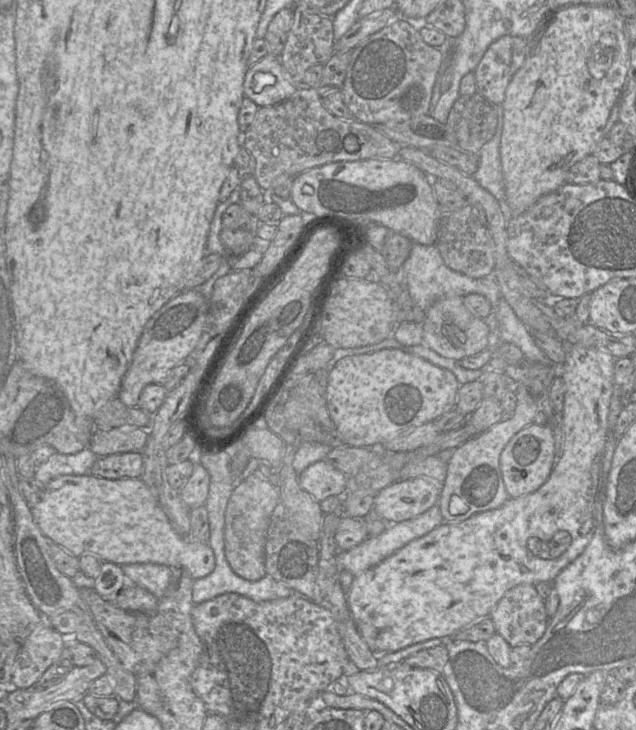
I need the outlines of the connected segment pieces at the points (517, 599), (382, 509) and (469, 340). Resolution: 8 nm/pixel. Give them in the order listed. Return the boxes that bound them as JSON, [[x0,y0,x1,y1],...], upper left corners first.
[[490,583,549,647],[372,477,442,524],[422,297,489,361]]

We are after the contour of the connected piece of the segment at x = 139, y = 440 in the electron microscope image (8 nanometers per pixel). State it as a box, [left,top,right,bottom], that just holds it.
[89,427,148,456]

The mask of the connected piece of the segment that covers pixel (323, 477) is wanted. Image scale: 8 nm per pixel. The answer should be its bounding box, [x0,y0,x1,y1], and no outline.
[298,459,348,502]

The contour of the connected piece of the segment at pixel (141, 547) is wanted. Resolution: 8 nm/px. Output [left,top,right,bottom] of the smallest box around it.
[31,474,215,580]

